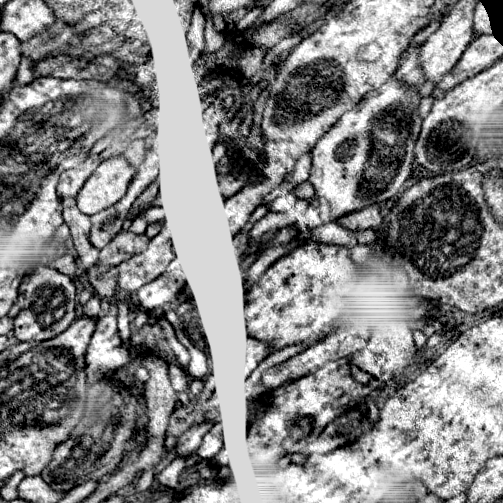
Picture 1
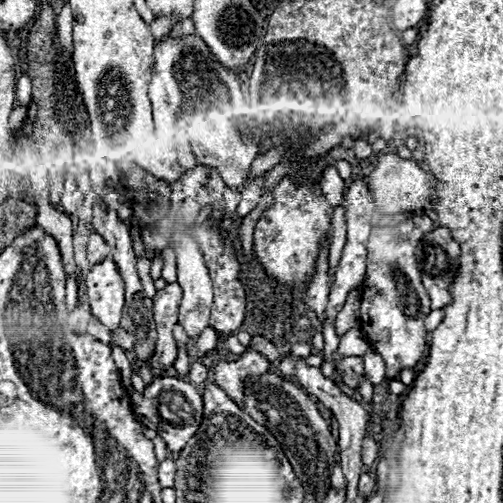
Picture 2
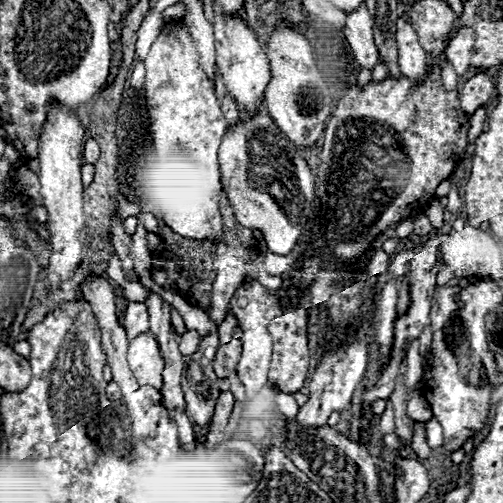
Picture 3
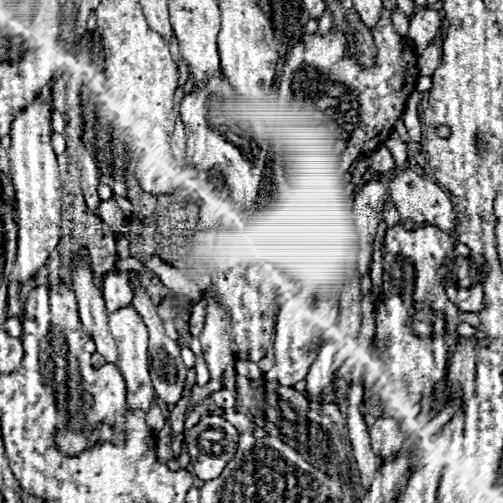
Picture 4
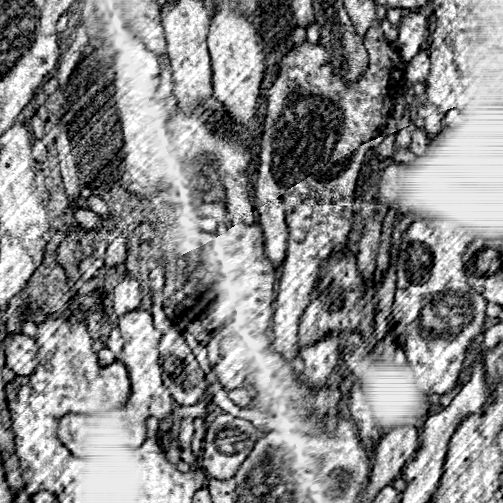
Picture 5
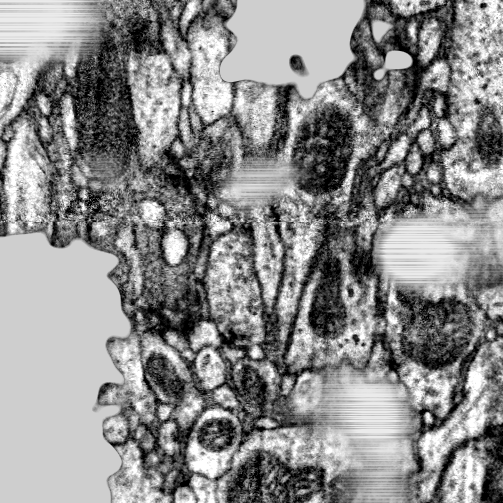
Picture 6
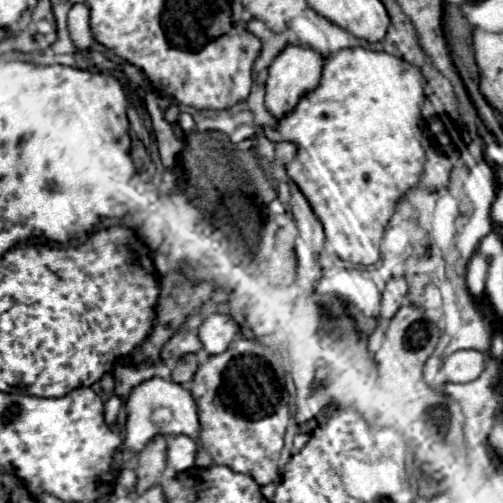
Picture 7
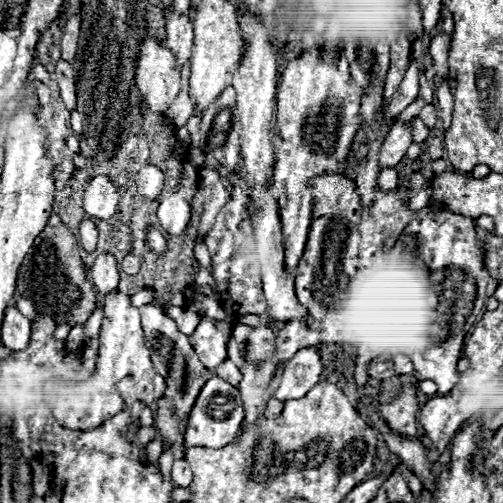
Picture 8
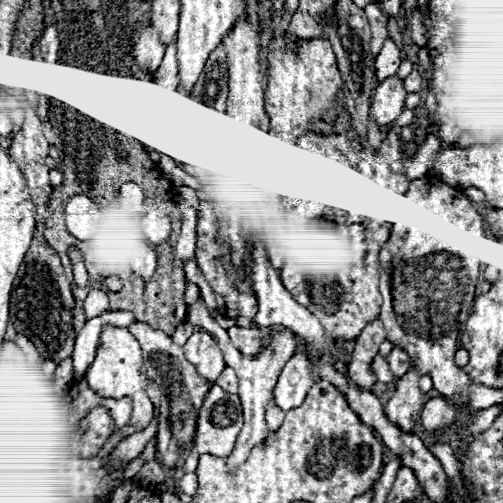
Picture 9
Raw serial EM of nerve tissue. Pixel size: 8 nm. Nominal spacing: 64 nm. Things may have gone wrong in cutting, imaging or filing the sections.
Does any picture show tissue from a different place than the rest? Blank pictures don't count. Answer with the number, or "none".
7

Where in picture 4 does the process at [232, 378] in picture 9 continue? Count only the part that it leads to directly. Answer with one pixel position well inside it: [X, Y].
[226, 400]

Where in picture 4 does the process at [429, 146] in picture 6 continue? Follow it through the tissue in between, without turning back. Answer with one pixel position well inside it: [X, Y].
[410, 117]

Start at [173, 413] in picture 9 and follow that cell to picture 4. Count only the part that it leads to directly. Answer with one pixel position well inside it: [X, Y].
[169, 372]

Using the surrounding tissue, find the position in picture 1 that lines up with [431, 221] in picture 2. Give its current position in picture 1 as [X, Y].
[381, 402]

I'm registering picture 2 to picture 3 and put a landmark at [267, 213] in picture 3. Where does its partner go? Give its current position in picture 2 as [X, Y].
[222, 139]

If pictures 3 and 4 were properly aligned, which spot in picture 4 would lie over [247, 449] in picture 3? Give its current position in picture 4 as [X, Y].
[217, 421]

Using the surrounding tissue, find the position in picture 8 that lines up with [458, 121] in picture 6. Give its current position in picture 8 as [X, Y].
[457, 92]

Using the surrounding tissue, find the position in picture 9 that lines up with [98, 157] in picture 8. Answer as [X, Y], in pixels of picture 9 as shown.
[77, 178]

